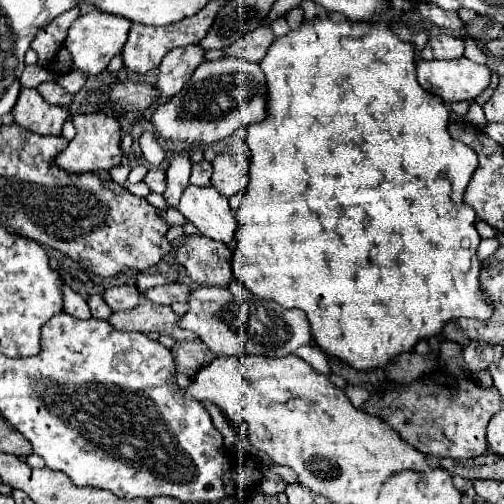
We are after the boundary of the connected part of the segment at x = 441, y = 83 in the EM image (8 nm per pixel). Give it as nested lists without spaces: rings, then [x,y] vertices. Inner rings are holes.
[[[467,57],[453,61],[419,61],[417,81],[425,91],[441,97],[441,101],[473,101],[489,87],[491,71],[485,65],[477,65]]]

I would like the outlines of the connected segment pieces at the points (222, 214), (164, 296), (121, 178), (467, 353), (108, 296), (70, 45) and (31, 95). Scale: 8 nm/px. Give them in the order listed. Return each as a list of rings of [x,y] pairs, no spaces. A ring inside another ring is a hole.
[[[189,185],[183,191],[177,209],[201,231],[201,235],[221,241],[227,247],[235,245],[235,215],[229,207],[229,199],[221,195],[213,185]]]
[[[175,281],[175,283],[169,283],[169,285],[157,285],[149,291],[145,291],[145,297],[153,303],[159,303],[159,305],[171,305],[175,301],[187,301],[189,293],[191,293],[189,285]]]
[[[117,165],[117,167],[113,167],[109,173],[111,173],[111,179],[115,181],[115,183],[119,183],[119,185],[125,185],[127,183],[127,175],[129,175],[129,165]]]
[[[471,341],[467,347],[463,347],[463,359],[465,359],[467,369],[471,373],[487,369],[491,363],[497,363],[501,357],[503,357],[503,347],[501,345]]]
[[[119,285],[113,289],[107,289],[103,295],[105,303],[113,309],[113,311],[121,311],[121,309],[133,309],[139,305],[141,299],[141,291],[137,289],[137,285]]]
[[[91,11],[87,15],[81,15],[75,19],[75,23],[69,27],[67,39],[65,39],[65,49],[73,55],[73,67],[87,73],[87,75],[97,75],[103,69],[107,69],[109,61],[121,53],[127,35],[131,29],[131,21],[121,17],[121,15],[111,15],[105,11]]]
[[[21,89],[17,107],[13,109],[15,123],[39,135],[61,135],[63,123],[69,119],[69,107],[47,103],[37,89]]]

